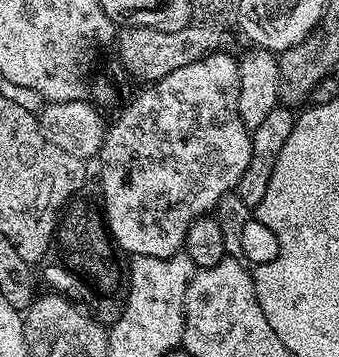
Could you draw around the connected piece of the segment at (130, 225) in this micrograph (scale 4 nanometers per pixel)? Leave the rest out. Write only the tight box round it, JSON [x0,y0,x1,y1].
[97,51,251,259]

